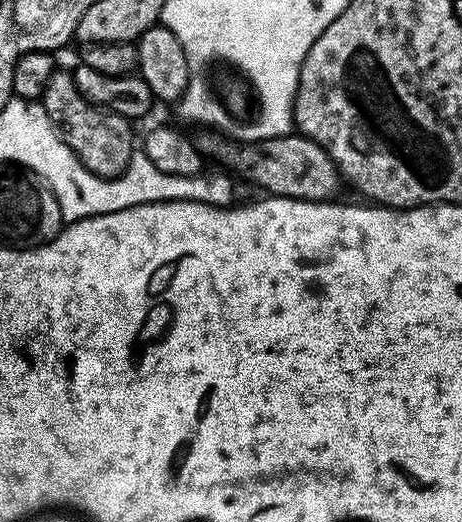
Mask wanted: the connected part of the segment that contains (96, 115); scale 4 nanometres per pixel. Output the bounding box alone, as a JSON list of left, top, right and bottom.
[41,69,137,179]

